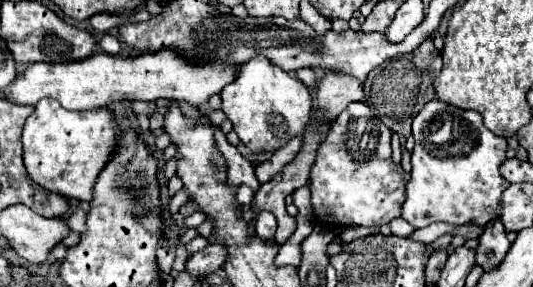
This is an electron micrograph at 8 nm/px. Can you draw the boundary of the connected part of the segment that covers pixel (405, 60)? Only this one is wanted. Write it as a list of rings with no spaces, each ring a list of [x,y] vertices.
[[[426,39],[420,47],[416,47],[412,53],[396,55],[388,61],[384,61],[380,67],[372,69],[368,73],[368,79],[364,81],[364,95],[366,105],[374,109],[374,113],[380,113],[380,121],[394,133],[398,133],[402,147],[401,165],[408,173],[411,167],[411,153],[405,149],[406,139],[410,137],[410,125],[416,113],[416,107],[422,107],[426,101],[434,97],[434,79],[440,75],[442,69],[442,57],[440,51],[434,47],[432,39]]]

